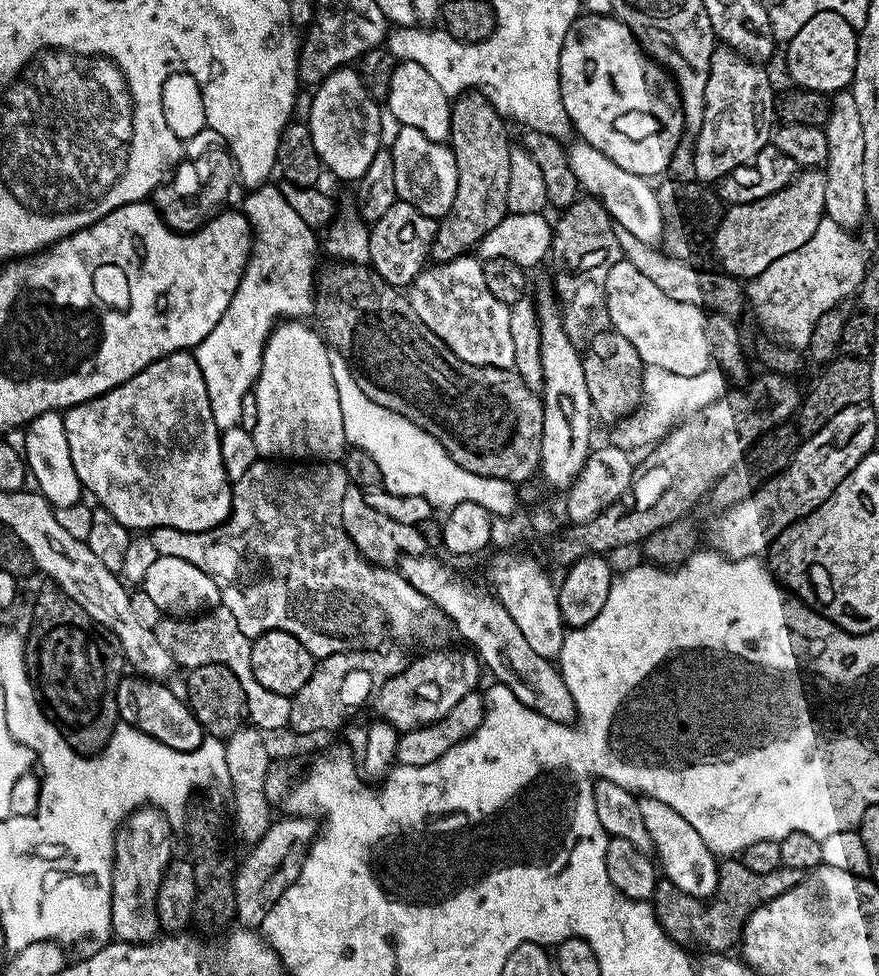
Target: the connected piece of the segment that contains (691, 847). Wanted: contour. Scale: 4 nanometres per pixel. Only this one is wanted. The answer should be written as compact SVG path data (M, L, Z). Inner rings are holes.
M651 798L640 800L642 822L646 822L646 830L650 832L652 846L658 859L658 868L663 879L670 881L675 888L682 890L687 896L695 900L707 901L715 896L718 878L720 877L720 864L717 853L711 852L698 830L678 814L666 802L658 802Z

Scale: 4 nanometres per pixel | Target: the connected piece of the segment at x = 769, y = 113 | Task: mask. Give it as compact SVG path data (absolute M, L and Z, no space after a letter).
M717 47L712 53L710 74L706 78L706 106L702 118L702 130L694 134L696 145L692 148L692 172L699 183L715 185L730 175L735 168L751 165L759 157L763 148L769 147L774 140L774 95L772 80L764 69L763 63L748 60L730 48Z

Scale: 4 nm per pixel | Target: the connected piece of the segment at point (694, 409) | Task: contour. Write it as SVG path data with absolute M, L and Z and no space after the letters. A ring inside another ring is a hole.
M645 365L640 402L630 416L624 417L613 427L616 429L612 432L611 443L625 450L647 449L653 442L659 442L668 436L685 418L697 414L727 395L726 382L728 383L727 375L716 366L710 366L698 375L682 375L670 374L660 366Z

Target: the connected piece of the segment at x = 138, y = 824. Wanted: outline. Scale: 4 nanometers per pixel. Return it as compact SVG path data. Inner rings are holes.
M145 806L143 808L137 808L122 825L122 831L116 838L116 866L112 870L112 932L114 933L117 941L126 944L146 944L150 940L157 939L158 933L161 931L161 920L156 913L156 895L158 890L162 886L162 878L166 874L168 865L172 863L174 859L174 853L172 853L172 828L170 825L169 817L165 816L163 812L158 811L157 808L151 806Z

